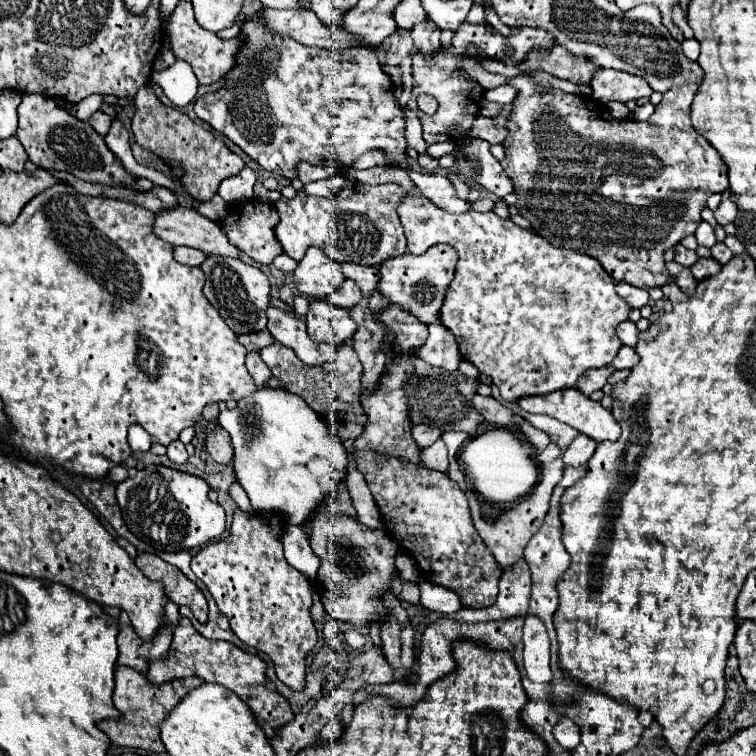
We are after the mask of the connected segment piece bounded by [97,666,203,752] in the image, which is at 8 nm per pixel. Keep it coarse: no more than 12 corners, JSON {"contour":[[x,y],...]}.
{"contour":[[115,668],[119,720],[101,720],[111,744],[165,752],[159,724],[201,686],[197,676],[151,684]]}

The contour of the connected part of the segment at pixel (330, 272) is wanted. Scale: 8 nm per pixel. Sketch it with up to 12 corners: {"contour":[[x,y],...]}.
{"contour":[[309,248],[293,272],[307,296],[327,298],[345,276],[321,248]]}

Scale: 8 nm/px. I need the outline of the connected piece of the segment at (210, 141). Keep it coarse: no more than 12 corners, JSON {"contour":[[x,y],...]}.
{"contour":[[149,86],[135,94],[131,132],[207,202],[243,160]]}

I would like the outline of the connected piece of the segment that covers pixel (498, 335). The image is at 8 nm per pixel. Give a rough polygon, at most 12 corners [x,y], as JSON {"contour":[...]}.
{"contour":[[417,188],[459,252],[439,320],[503,400],[571,388],[631,308],[595,258]]}

